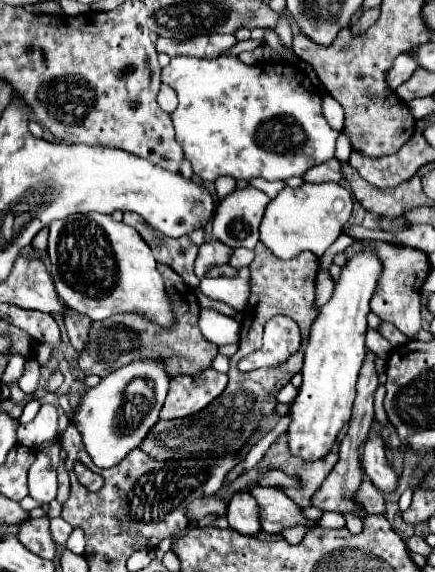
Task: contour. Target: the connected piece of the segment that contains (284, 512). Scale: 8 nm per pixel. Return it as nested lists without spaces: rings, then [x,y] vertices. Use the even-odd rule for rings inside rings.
[[[253,486],[251,496],[261,506],[261,518],[263,518],[263,530],[267,534],[281,534],[287,528],[293,526],[317,526],[315,520],[307,520],[295,502],[287,498],[279,488],[261,488]]]

